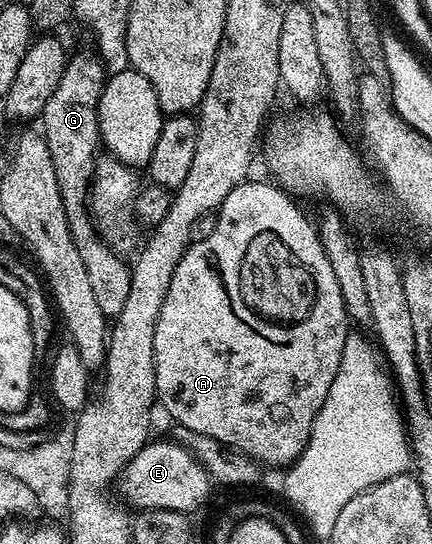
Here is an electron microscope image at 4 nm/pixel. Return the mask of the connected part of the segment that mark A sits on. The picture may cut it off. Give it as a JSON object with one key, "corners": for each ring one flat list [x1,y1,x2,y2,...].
{"corners":[[252,181,241,182,230,192,230,196,226,196,215,215,214,232,193,241,174,272,174,280,170,280,170,292,166,292,166,304,162,304,162,312,158,312,158,324,154,328,156,397,159,405,164,405,165,412,173,418,171,421,175,425,190,428,202,436,210,436,265,467,287,468,308,446,314,420,322,404,326,404,326,392,330,392,334,376,338,376,338,364,342,364,342,348,346,348,350,333,350,319,344,307,342,292,338,289,334,268,330,268,330,260,326,260,326,252,320,243,313,219,308,219,292,203,295,202,293,195,281,190,279,185,271,181]]}

